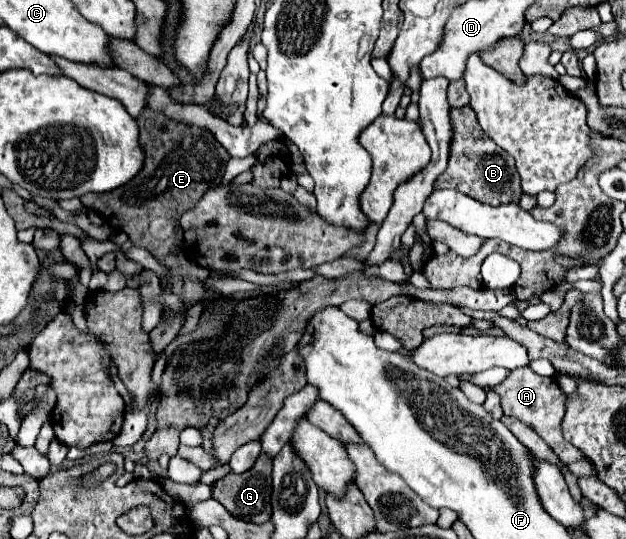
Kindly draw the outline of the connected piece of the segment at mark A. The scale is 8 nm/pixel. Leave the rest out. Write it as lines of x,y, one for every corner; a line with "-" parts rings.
520,367
516,371
510,373
510,377
506,381
502,381
500,385
494,387
494,391
500,395
502,399
502,409
504,415
512,415
516,419
520,419
524,425
532,427
550,447
552,451
560,457
560,461
564,461
566,465
584,459
584,455
570,443
566,443
560,435
560,419
566,411
566,401
568,395
564,395
556,383
556,379
552,377
542,377
536,375
530,367

